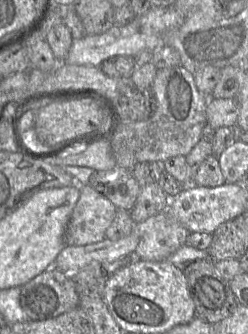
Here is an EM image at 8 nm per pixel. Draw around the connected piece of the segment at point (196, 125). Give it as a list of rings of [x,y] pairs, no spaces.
[[[178,65],[175,67],[157,69],[149,92],[155,101],[155,110],[152,115],[144,121],[117,122],[111,133],[111,149],[117,166],[131,171],[138,163],[164,163],[167,159],[175,156],[182,155],[186,157],[201,140],[203,127],[207,124],[206,110],[209,97],[198,90],[193,73],[183,66]]]

